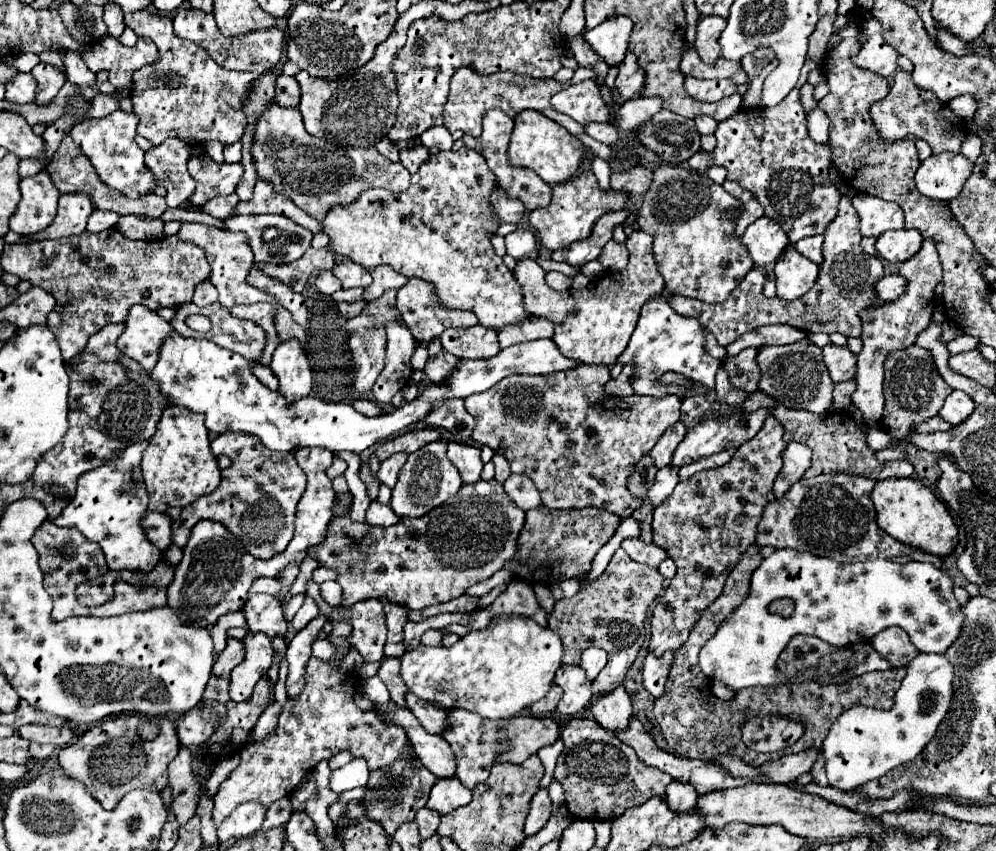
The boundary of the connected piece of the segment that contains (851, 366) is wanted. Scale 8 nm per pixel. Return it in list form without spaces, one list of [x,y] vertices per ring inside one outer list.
[[[828,343],[826,347],[822,347],[822,355],[832,383],[848,381],[856,375],[856,355],[848,347]]]

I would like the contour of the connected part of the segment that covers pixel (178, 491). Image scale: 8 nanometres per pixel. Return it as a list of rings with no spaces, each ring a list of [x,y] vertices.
[[[168,407],[160,417],[148,449],[144,451],[142,477],[150,495],[150,511],[164,513],[170,507],[186,507],[198,497],[212,493],[220,483],[220,469],[216,457],[210,453],[204,415],[192,413],[186,407]]]

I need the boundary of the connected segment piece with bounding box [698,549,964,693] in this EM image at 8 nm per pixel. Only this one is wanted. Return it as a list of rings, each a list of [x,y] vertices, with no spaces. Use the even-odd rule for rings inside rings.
[[[776,549],[752,573],[744,603],[720,623],[712,639],[702,647],[698,655],[700,669],[708,683],[720,681],[732,693],[748,687],[794,687],[816,681],[818,673],[812,667],[794,677],[780,675],[776,659],[794,635],[814,635],[834,649],[844,649],[846,645],[868,641],[892,625],[902,627],[918,651],[946,653],[964,625],[952,579],[930,563],[894,563],[890,559],[836,563],[796,549]],[[782,597],[794,599],[794,613],[788,619],[768,611],[768,605]]]

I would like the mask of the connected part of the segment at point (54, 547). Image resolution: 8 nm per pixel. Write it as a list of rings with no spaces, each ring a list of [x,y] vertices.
[[[46,519],[36,529],[32,543],[40,555],[40,569],[44,573],[44,589],[48,591],[48,595],[54,601],[52,619],[62,621],[62,619],[72,617],[72,615],[90,615],[88,607],[82,607],[80,603],[76,603],[74,589],[76,589],[76,585],[80,585],[88,579],[94,579],[108,569],[102,549],[96,547],[96,543],[88,541],[78,529],[56,527],[50,519]]]

